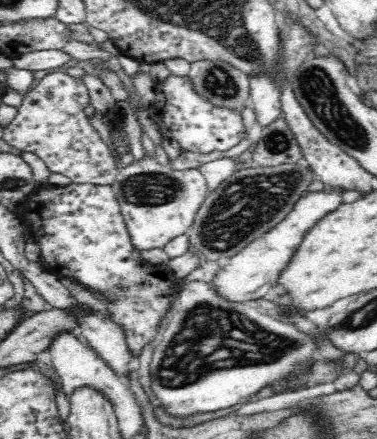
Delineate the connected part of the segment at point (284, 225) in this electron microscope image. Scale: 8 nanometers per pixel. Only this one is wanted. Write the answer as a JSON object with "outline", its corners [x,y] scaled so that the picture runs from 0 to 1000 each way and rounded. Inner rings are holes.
{"outline":[[[886,426],[881,435],[838,435],[838,440],[801,444],[785,458],[780,481],[769,481],[769,490],[759,490],[748,508],[727,513],[695,540],[674,544],[658,563],[647,563],[631,581],[621,581],[610,599],[594,613],[584,613],[568,636],[557,636],[557,645],[573,654],[573,663],[584,663],[610,686],[653,690],[653,686],[695,681],[711,667],[711,658],[737,645],[748,617],[759,617],[764,599],[780,590],[780,581],[801,563],[801,549],[812,544],[817,526],[833,513],[844,513],[865,490],[881,490],[886,481],[897,481],[897,472],[912,467],[902,462],[912,453],[912,440],[918,431]]]}

